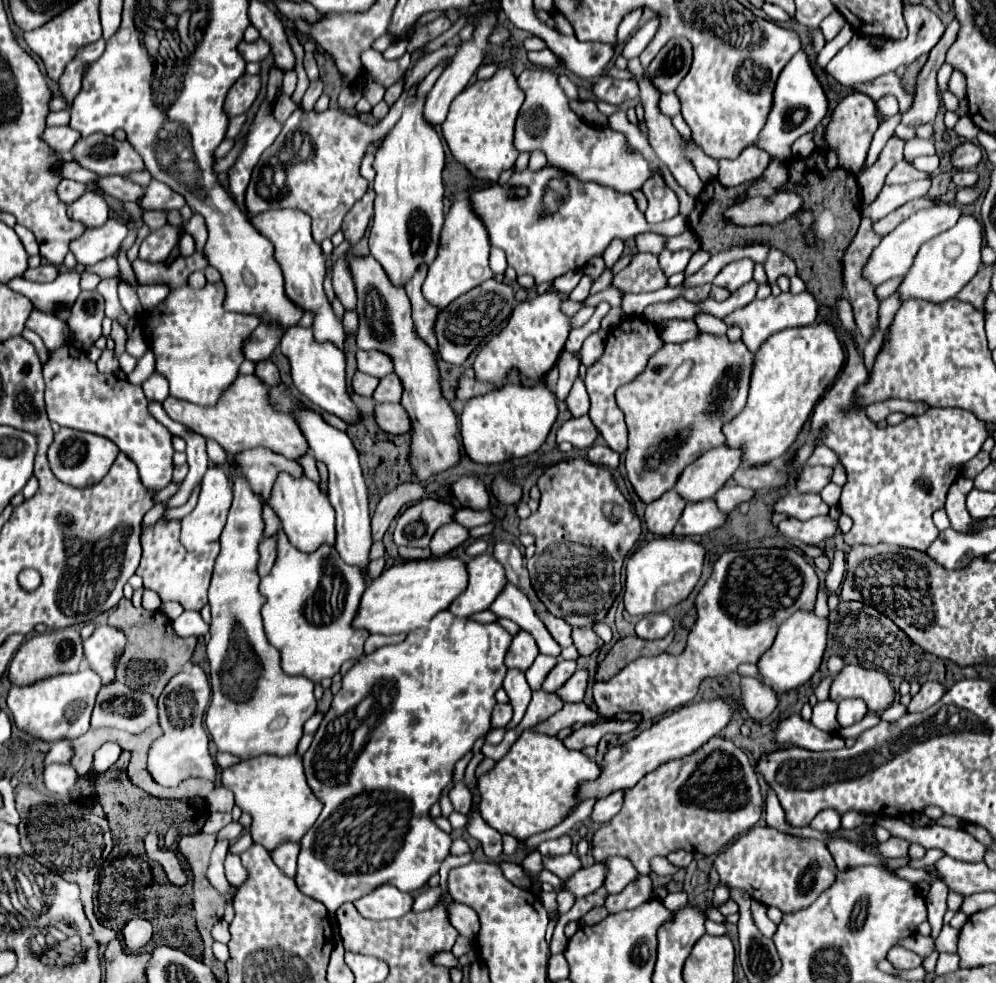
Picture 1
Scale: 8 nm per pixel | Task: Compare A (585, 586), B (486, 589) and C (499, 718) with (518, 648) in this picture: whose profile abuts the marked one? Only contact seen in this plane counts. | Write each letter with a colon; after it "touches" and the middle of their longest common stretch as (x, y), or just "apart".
A: apart
B: apart
C: apart

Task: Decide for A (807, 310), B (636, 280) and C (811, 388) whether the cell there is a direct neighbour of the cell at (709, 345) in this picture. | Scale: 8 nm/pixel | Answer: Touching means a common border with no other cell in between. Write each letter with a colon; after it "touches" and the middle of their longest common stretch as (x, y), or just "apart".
A: touches (746, 346)
B: apart
C: touches (746, 400)

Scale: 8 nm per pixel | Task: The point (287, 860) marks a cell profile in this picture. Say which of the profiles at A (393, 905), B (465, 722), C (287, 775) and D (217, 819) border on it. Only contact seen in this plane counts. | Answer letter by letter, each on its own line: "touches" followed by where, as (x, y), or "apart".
A: apart
B: touches (297, 861)
C: touches (285, 843)
D: apart

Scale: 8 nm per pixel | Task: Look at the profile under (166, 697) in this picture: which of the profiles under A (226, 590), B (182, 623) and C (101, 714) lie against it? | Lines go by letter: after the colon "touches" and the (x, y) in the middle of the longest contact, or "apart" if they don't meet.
A: touches (208, 705)
B: apart
C: touches (157, 712)

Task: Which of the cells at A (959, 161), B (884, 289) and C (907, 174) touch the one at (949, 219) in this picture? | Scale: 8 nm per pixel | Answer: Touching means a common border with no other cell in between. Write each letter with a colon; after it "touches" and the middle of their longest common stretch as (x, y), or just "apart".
A: apart
B: touches (889, 279)
C: apart

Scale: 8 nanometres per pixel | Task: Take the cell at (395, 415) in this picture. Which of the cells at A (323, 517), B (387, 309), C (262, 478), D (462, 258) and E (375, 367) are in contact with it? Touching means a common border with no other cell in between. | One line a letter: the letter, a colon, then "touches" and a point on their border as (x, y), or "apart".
A: apart
B: touches (408, 415)
C: apart
D: apart
E: apart

